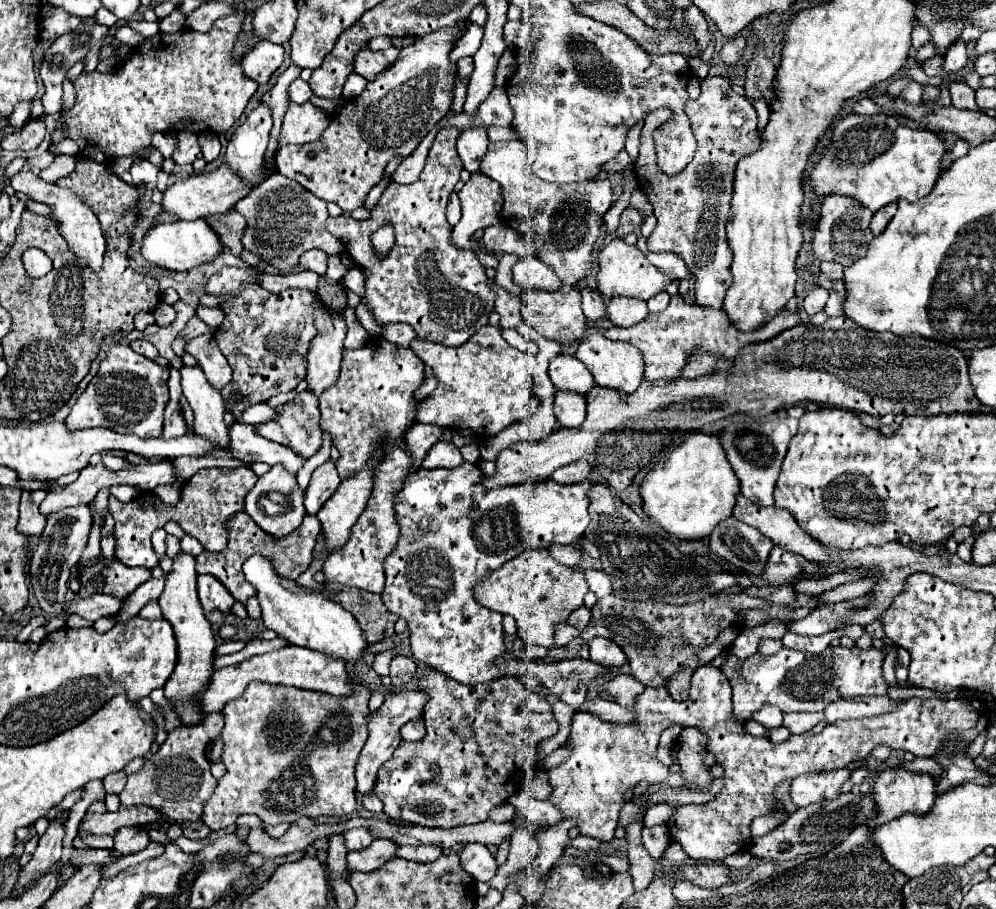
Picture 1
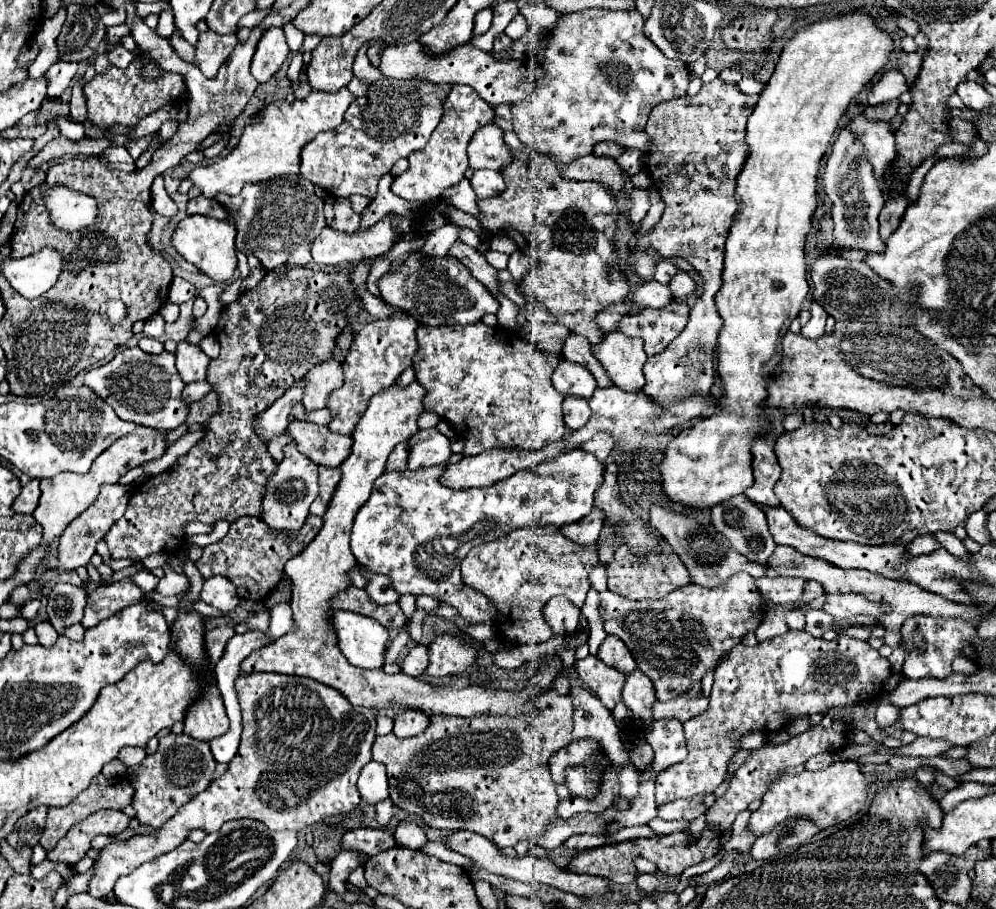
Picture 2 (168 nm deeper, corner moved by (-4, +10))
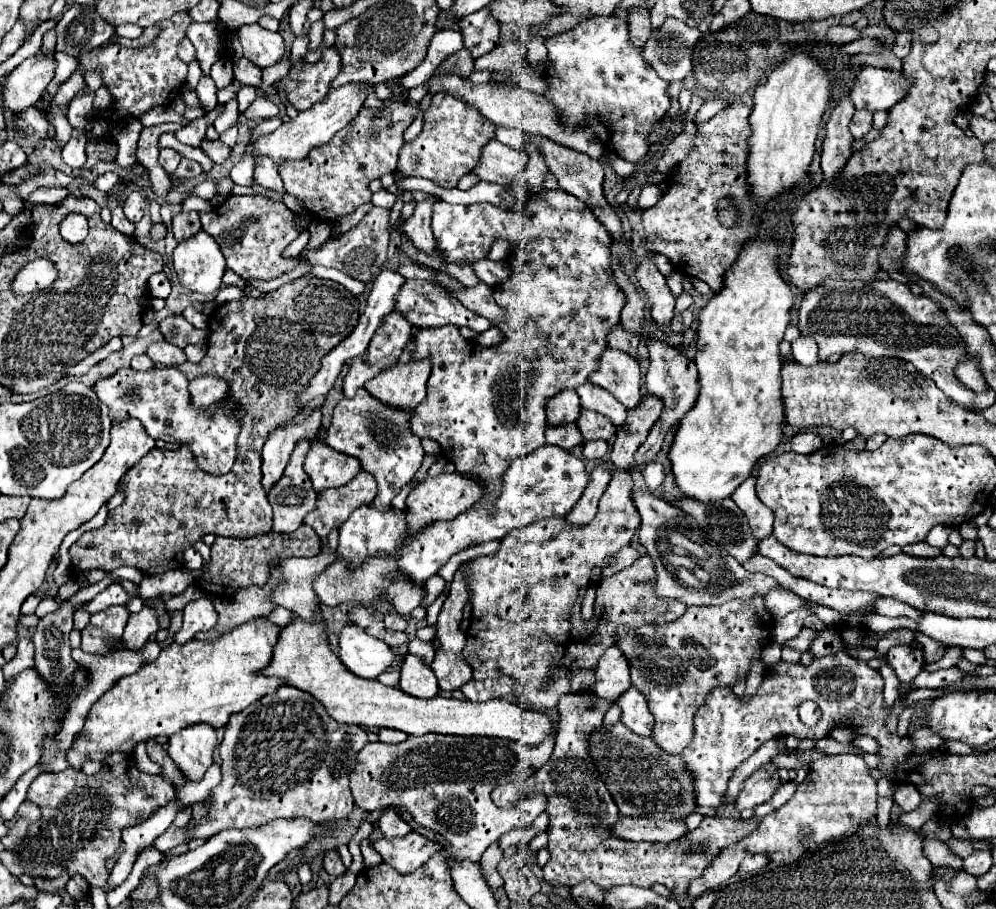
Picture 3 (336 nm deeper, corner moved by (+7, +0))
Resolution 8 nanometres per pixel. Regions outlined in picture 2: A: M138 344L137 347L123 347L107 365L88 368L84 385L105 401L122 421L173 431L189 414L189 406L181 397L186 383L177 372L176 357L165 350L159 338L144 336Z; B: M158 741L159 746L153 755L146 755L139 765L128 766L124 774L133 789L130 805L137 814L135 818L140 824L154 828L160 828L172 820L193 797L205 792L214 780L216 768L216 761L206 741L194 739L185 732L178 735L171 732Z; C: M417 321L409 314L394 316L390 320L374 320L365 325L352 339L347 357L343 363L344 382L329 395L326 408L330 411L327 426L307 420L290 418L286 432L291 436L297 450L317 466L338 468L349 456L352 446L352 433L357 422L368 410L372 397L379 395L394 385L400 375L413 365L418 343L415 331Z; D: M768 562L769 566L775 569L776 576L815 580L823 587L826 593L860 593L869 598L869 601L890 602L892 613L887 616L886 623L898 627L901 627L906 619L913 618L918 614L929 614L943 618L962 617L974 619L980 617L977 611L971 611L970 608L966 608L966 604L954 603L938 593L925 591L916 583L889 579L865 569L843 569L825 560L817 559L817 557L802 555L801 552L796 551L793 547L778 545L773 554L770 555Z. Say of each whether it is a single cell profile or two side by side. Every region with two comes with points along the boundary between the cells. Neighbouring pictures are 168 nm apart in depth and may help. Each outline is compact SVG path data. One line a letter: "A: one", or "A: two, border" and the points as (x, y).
A: two, border (138, 345), (141, 349), (154, 354), (165, 351)
B: one
C: two, border (325, 426), (331, 432), (351, 436)
D: one

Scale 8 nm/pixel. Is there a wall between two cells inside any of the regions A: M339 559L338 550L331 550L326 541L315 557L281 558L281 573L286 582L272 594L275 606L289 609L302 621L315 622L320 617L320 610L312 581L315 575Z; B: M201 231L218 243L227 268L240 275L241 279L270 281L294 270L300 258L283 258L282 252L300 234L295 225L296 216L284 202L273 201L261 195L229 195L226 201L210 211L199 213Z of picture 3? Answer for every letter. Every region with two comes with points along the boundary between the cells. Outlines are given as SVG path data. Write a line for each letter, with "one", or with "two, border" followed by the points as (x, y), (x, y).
A: one
B: one

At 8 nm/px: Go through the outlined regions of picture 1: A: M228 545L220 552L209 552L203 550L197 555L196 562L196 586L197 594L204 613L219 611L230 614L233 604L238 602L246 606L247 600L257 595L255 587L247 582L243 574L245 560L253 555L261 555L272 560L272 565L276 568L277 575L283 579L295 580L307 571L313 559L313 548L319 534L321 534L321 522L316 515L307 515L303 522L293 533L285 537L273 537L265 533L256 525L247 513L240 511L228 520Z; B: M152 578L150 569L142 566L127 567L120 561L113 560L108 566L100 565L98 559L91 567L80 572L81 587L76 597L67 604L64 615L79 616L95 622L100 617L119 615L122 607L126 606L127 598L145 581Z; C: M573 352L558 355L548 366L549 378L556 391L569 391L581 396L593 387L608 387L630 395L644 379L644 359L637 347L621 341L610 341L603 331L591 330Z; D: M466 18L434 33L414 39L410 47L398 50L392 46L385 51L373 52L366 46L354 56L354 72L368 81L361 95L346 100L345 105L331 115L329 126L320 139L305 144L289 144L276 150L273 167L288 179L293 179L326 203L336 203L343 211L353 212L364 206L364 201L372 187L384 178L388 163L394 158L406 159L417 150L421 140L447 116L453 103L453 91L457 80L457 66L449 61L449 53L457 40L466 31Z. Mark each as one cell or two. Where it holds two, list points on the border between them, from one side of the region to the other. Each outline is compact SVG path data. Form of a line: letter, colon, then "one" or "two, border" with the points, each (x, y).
A: two, border (198, 576), (204, 573), (212, 574), (236, 601)
B: two, border (77, 596), (85, 597), (95, 593), (104, 593), (126, 600)
C: two, border (574, 353), (588, 370), (596, 385)
D: two, border (400, 50), (393, 64), (368, 82)

